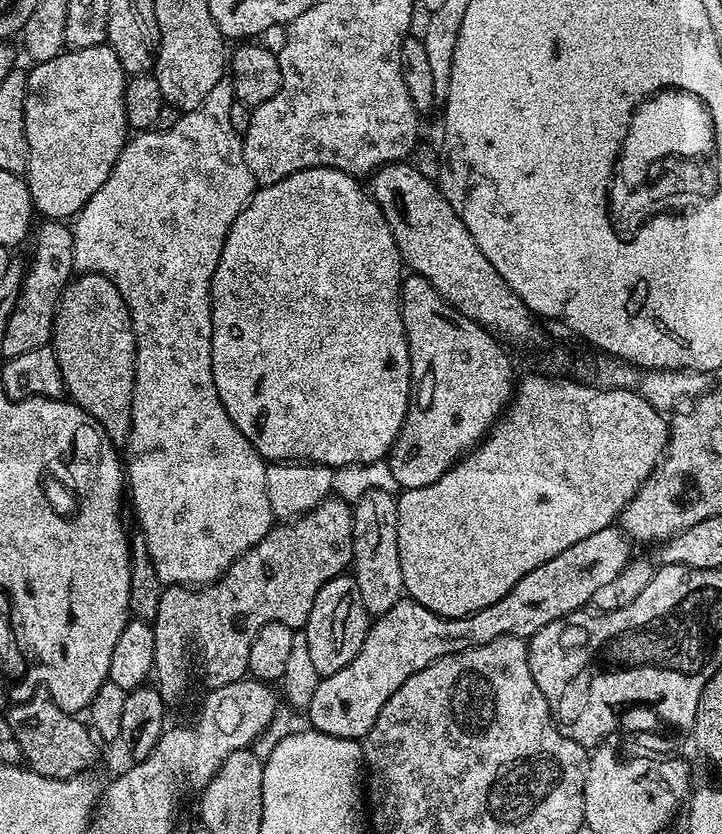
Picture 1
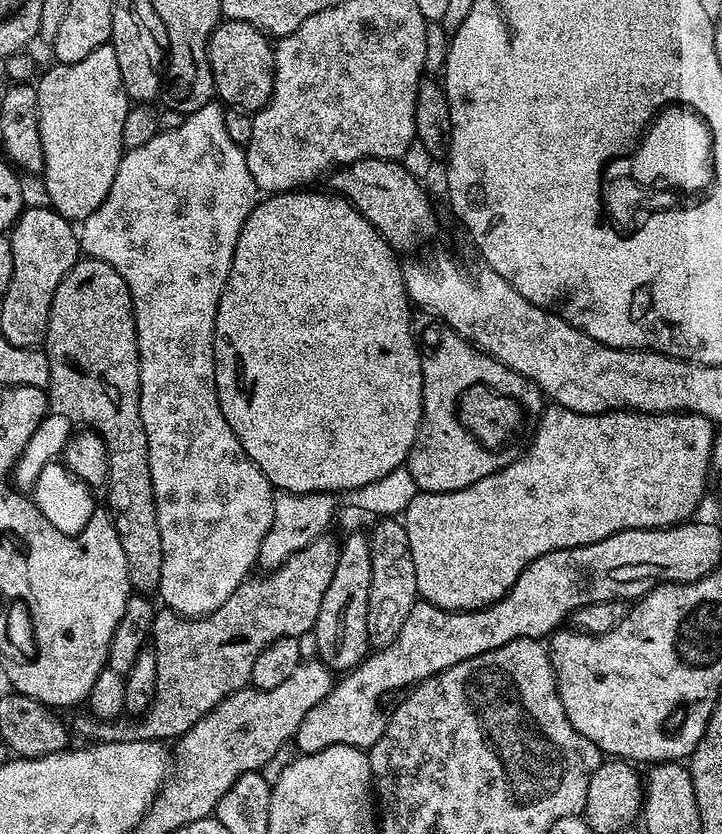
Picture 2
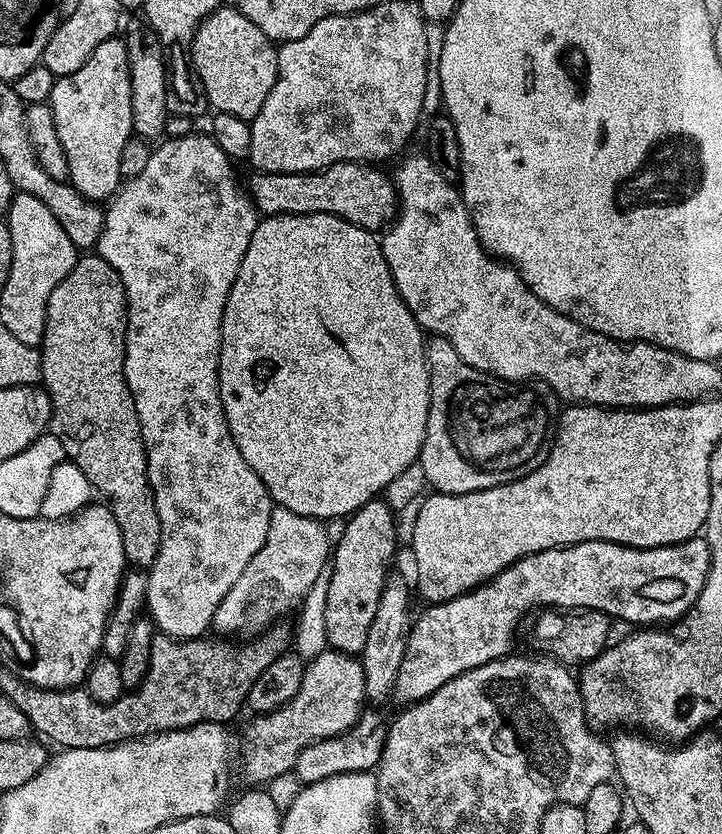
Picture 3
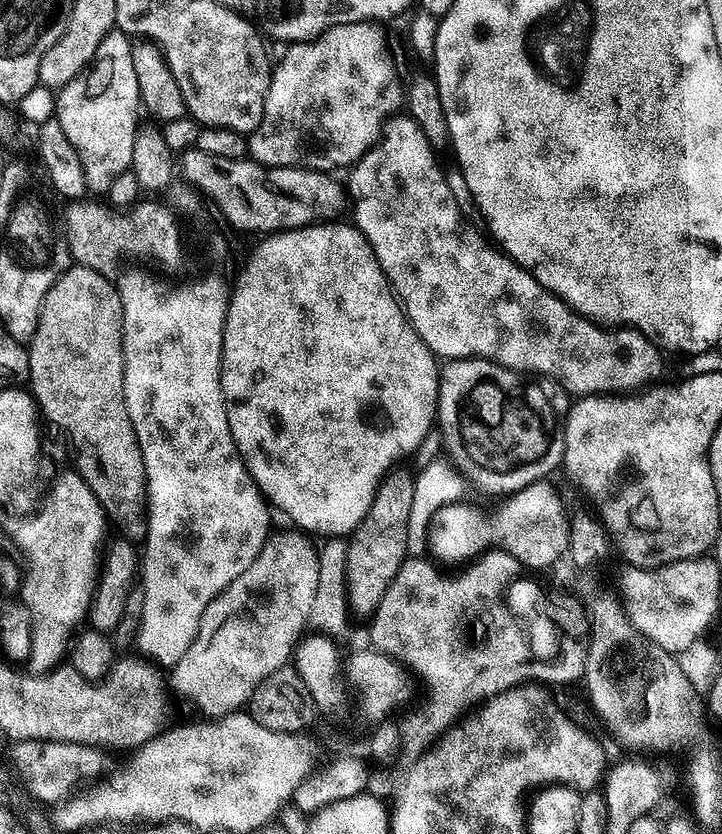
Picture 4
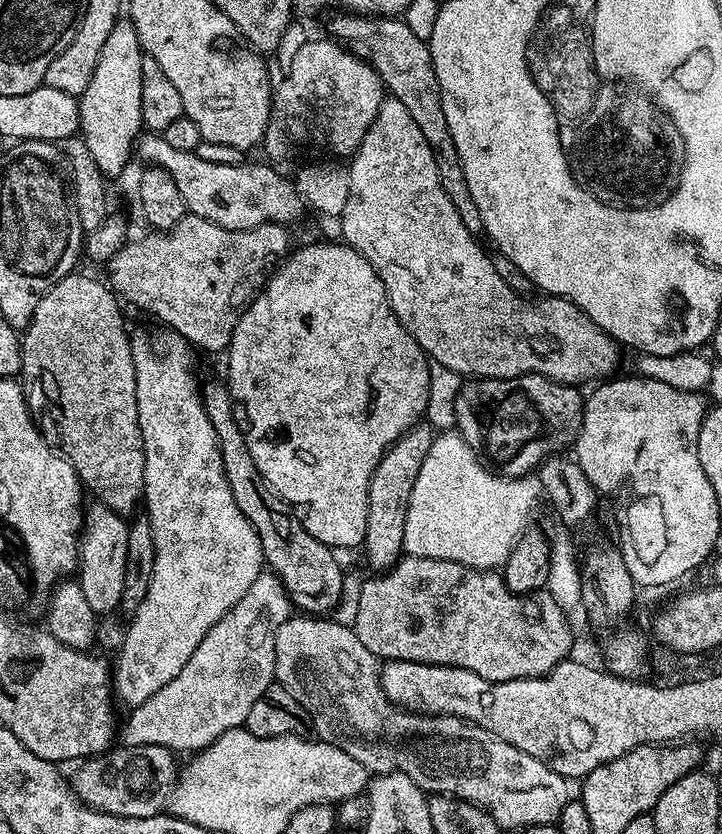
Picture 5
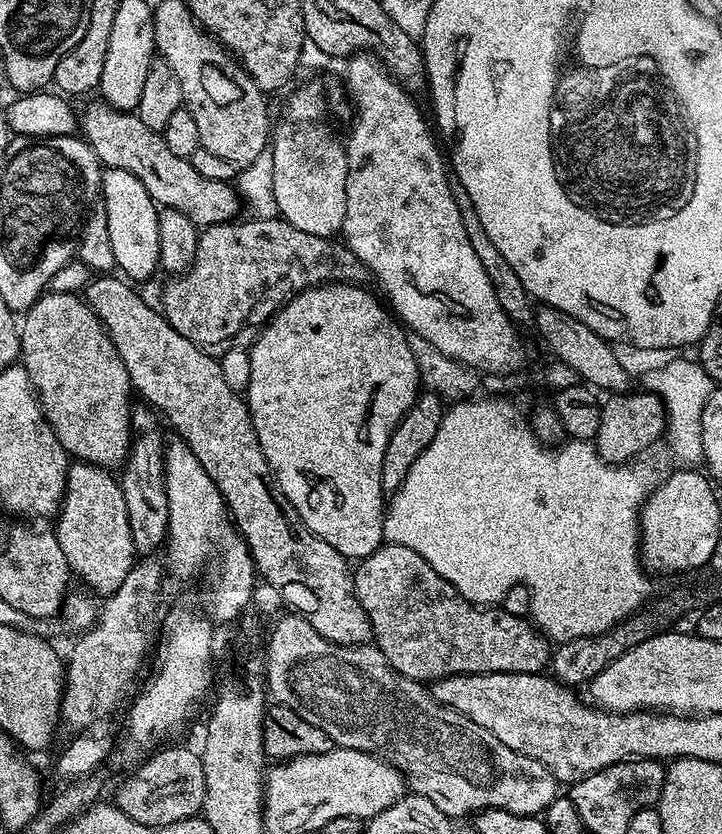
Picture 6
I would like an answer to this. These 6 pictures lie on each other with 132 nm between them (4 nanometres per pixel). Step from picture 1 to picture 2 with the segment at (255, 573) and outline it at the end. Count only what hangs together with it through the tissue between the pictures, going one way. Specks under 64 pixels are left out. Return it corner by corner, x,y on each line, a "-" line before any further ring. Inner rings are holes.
332,534
318,537
314,542
310,542
310,546
298,550
286,562
282,562
267,574
260,574
264,576
253,575
243,580
238,590
234,590
234,594
230,594
230,598
226,598
226,602
222,602
222,606
218,606
218,610
214,610
208,616
189,618
179,616
167,606
161,607
152,620
150,637
150,644
158,662
158,682
152,706
139,722
128,718
123,722
97,723
95,739
105,744
131,740
175,741
185,736
202,717
210,714
210,710
217,708
230,694
249,687
254,658
258,658
258,654
262,654
266,646
270,646
278,638
299,637
315,629
318,610
322,610
322,597
326,594
326,586
330,586
330,578
334,578
334,570
338,566
340,545
341,541
335,540

